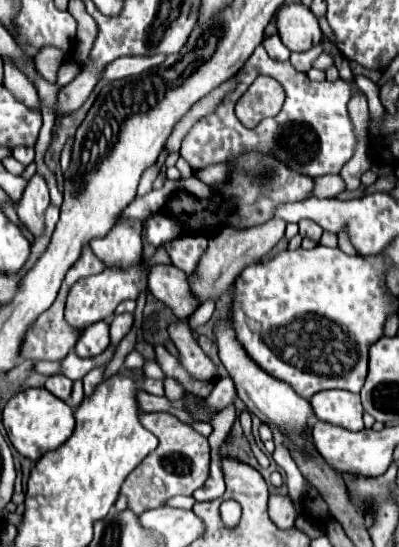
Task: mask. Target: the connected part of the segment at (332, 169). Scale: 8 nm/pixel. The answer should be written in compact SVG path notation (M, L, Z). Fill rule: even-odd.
M262 45L254 49L236 77L238 83L234 91L230 91L214 109L214 113L202 117L184 137L180 155L192 165L194 171L204 169L212 163L226 163L242 151L252 149L258 153L272 153L280 161L288 163L296 173L304 173L308 177L340 173L340 169L350 161L358 145L358 137L348 115L348 101L354 93L360 91L356 81L310 81L306 73L296 71L290 61L272 61ZM258 75L276 79L284 87L286 99L278 115L262 119L254 129L246 129L234 115L234 105Z

